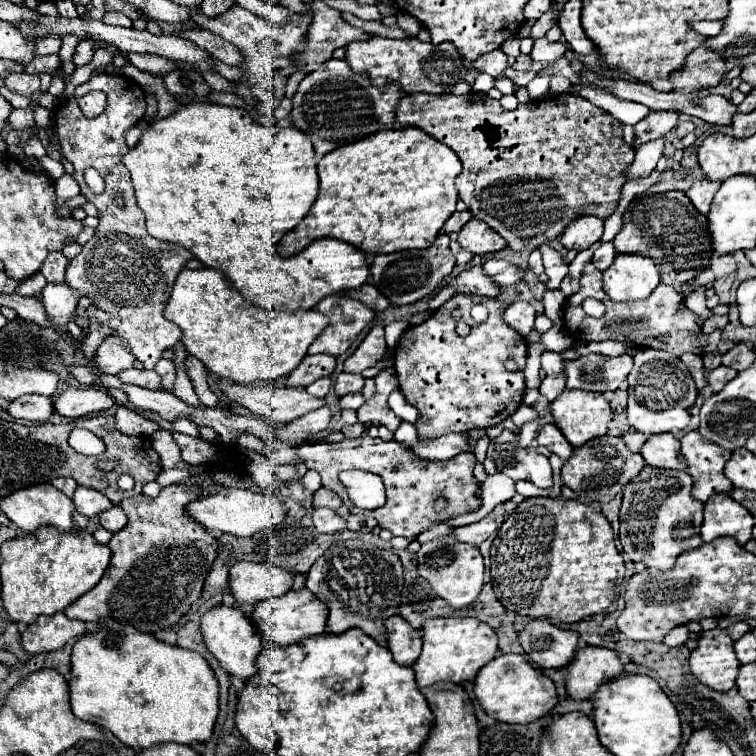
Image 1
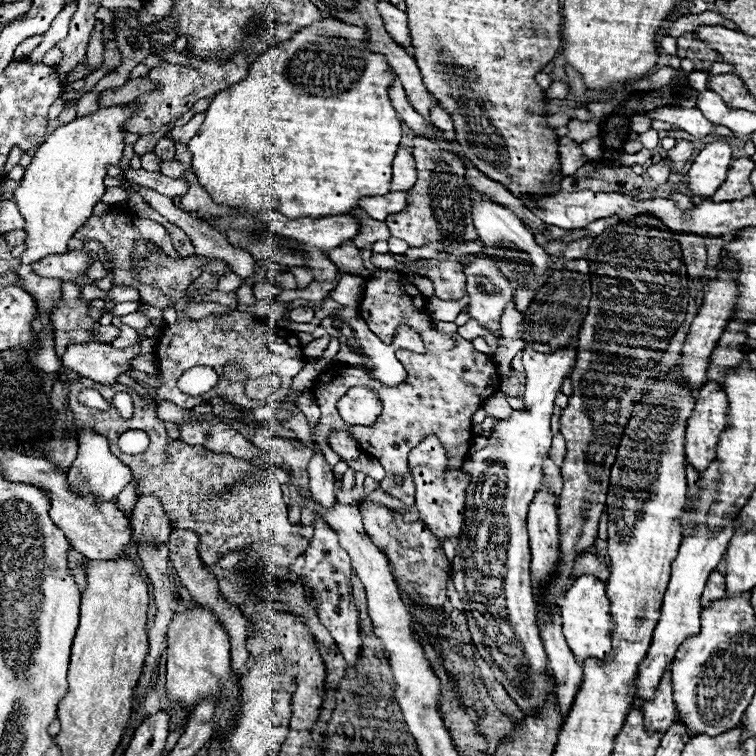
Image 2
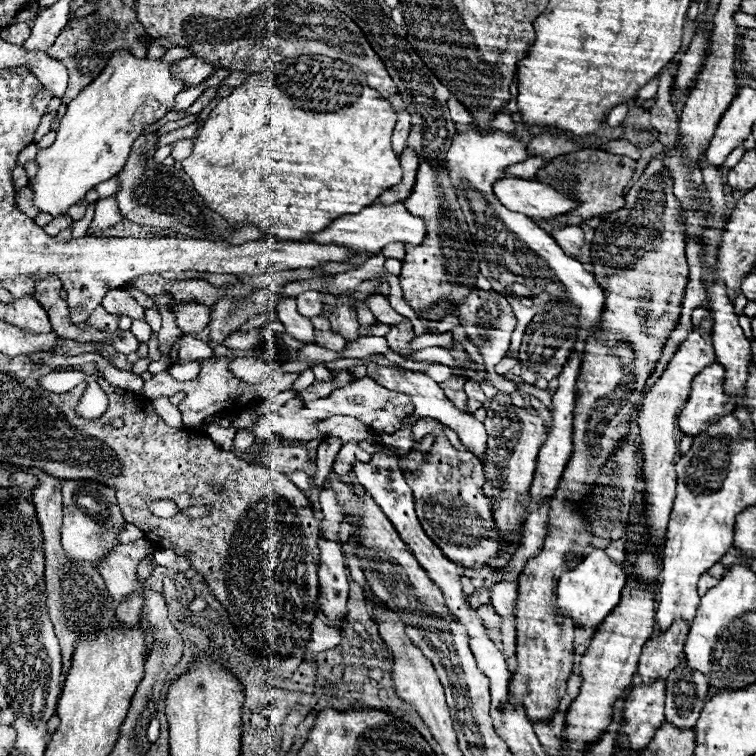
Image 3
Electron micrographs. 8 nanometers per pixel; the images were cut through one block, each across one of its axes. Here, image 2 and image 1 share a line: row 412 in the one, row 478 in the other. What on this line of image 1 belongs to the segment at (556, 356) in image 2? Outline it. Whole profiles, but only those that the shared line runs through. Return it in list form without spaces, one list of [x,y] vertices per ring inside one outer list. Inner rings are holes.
[[[506,430],[490,440],[488,458],[494,460],[496,468],[512,480],[528,480],[538,488],[552,486],[552,468],[548,458],[536,450],[516,448],[516,444],[510,444],[506,438]]]

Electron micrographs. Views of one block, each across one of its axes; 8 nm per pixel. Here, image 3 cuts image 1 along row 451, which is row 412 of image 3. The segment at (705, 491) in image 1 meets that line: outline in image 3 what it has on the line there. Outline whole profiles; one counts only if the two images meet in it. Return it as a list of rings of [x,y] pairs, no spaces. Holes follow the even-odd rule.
[[[718,362],[706,366],[694,376],[688,402],[678,418],[684,434],[696,436],[708,420],[734,410],[736,396],[724,392],[724,376],[726,370],[722,370],[722,364]]]

